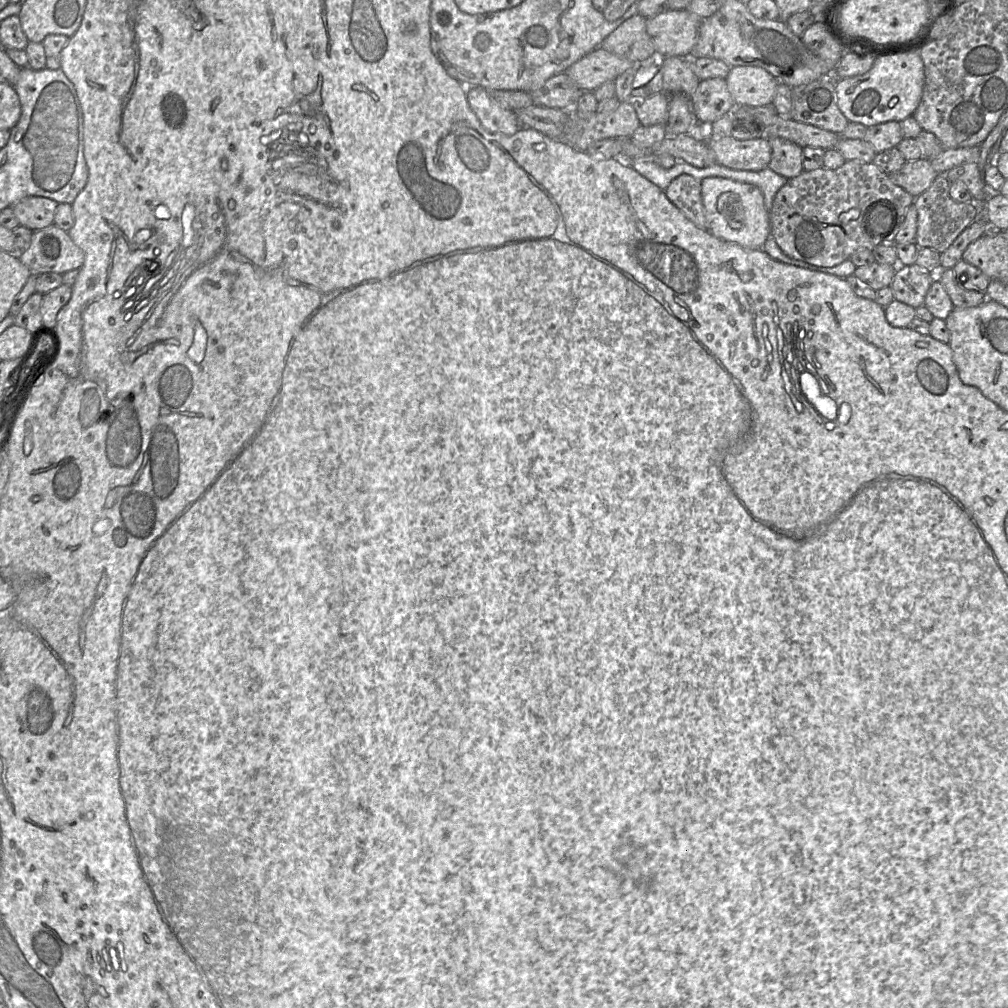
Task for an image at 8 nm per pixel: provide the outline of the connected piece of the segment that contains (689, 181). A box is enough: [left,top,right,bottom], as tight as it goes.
[666,174,709,231]

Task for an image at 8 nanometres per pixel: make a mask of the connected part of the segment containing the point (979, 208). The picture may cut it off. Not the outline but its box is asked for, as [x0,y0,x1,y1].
[915,174,985,253]

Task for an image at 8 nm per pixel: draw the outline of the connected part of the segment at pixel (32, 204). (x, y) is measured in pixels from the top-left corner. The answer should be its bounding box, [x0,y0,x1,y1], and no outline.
[12,196,58,231]

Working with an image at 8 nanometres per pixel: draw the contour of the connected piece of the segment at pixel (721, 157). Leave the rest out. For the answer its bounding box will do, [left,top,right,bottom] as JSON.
[707,136,772,171]

